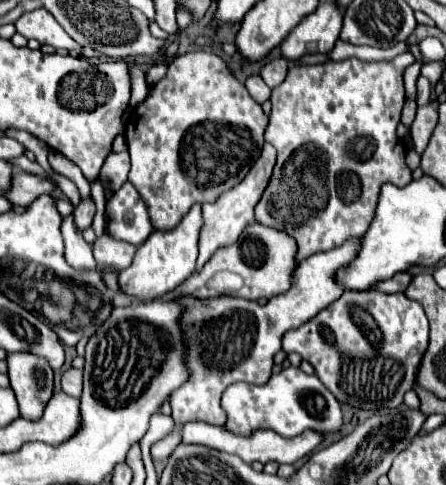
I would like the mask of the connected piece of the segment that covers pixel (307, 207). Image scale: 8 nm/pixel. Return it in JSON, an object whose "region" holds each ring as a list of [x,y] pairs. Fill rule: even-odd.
{"region":[[[407,51],[395,56],[393,60],[381,60],[381,62],[363,62],[359,58],[347,58],[343,62],[327,60],[323,64],[313,64],[313,66],[293,66],[293,68],[289,68],[289,74],[287,74],[285,82],[273,90],[273,94],[271,94],[273,110],[271,110],[271,122],[265,130],[265,140],[277,148],[277,164],[275,164],[269,186],[263,192],[263,196],[261,196],[261,200],[255,208],[255,216],[257,216],[259,224],[283,230],[283,232],[291,234],[297,240],[297,246],[299,246],[297,260],[299,262],[303,258],[315,254],[315,252],[337,248],[339,244],[343,244],[351,236],[363,236],[367,232],[369,224],[373,222],[373,208],[377,206],[377,196],[381,192],[381,184],[389,182],[389,184],[395,184],[395,186],[403,188],[407,182],[411,182],[411,170],[405,164],[405,144],[397,136],[397,124],[401,120],[401,110],[403,110],[403,104],[405,104],[403,70],[415,61],[415,56]]]}

